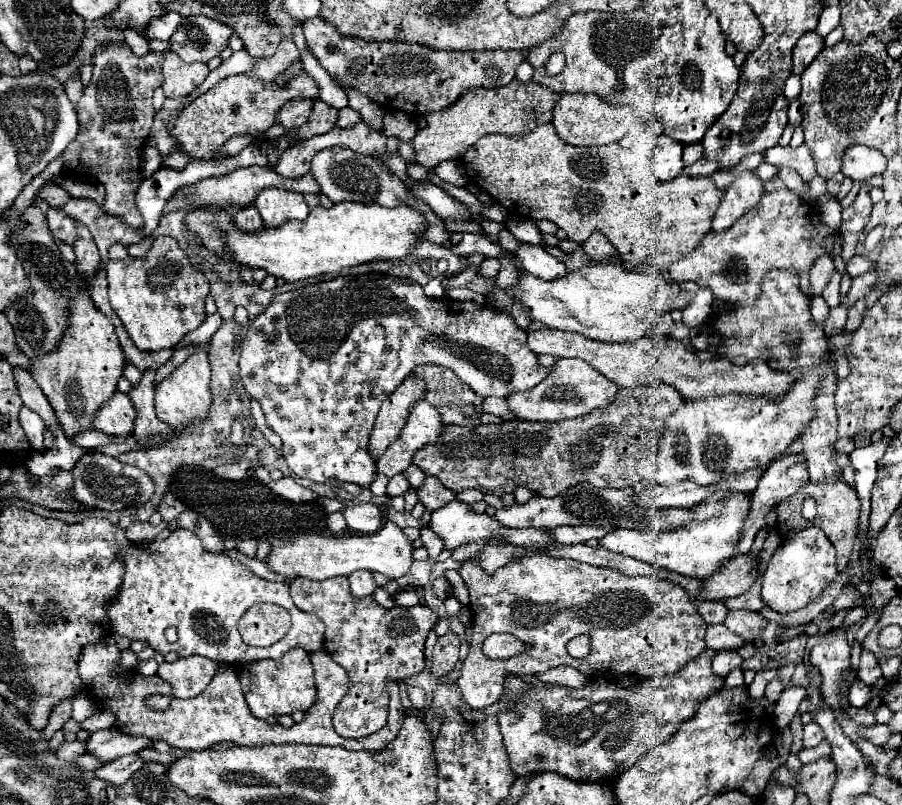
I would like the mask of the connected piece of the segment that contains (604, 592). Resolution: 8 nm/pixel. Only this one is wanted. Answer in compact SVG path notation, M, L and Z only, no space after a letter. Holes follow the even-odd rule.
M528 552L518 560L510 560L494 574L484 572L480 562L474 558L462 564L460 576L464 578L470 592L470 610L474 614L474 620L470 652L462 662L458 686L466 704L470 704L472 708L484 708L494 704L504 690L502 664L496 660L488 660L482 654L482 632L512 632L518 640L530 644L526 656L538 662L542 660L542 668L526 668L526 674L530 676L556 666L572 666L578 672L588 674L593 680L615 680L617 676L624 674L640 678L662 676L674 674L678 668L682 668L682 664L706 650L704 632L708 624L698 614L696 602L686 594L686 590L670 580L662 580L656 576L630 578L618 570L596 568L570 558L542 556L542 552ZM578 634L588 634L592 640L592 650L584 660L576 660L566 652L566 644Z

